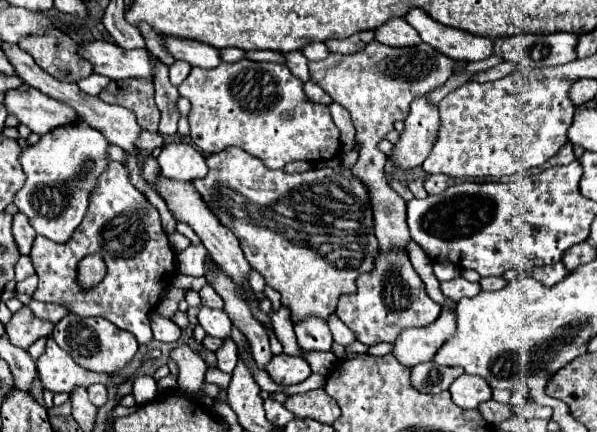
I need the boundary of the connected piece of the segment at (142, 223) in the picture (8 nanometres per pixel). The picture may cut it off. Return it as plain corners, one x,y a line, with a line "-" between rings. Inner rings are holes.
110,162
108,170
100,176
80,230
64,244
54,244
44,236
36,236
30,258
40,278
32,298
60,304
76,316
108,318
122,330
132,332
140,344
152,340
148,314
158,306
160,296
176,276
176,254
160,226
160,214
130,182
130,174
120,162
-
94,252
102,254
106,276
100,284
86,290
78,282
78,264
84,256

